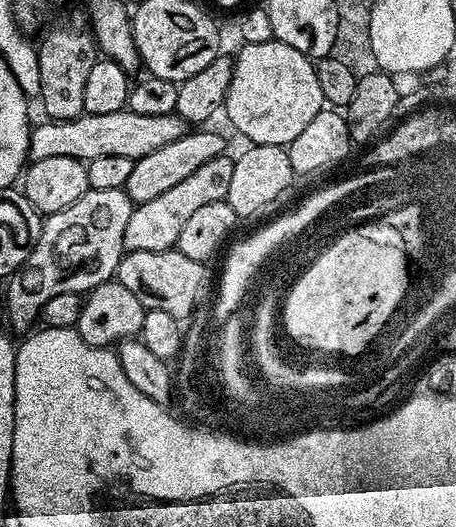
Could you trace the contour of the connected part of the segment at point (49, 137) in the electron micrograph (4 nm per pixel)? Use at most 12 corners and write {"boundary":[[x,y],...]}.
{"boundary":[[83,114],[30,134],[29,159],[128,158],[176,142],[176,114]]}

